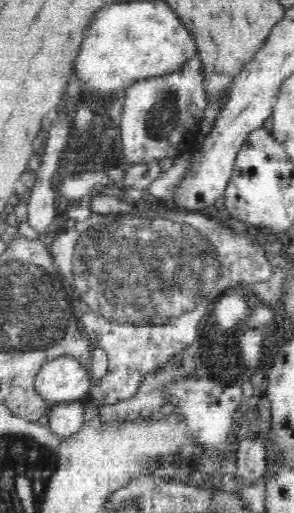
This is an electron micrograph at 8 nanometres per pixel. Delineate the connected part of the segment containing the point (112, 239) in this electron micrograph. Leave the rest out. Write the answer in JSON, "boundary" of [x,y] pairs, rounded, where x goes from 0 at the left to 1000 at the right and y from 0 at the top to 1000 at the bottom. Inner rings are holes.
{"boundary":[[[493,392],[442,394],[439,407],[422,407],[398,419],[354,419],[350,415],[313,413],[303,423],[282,423],[282,431],[262,433],[255,442],[211,452],[184,466],[170,480],[170,491],[197,519],[211,540],[235,542],[241,556],[255,558],[255,579],[269,579],[276,598],[255,595],[255,602],[276,602],[276,618],[262,620],[262,632],[279,643],[296,665],[313,676],[344,676],[361,684],[367,696],[367,719],[361,731],[306,754],[303,774],[327,780],[344,791],[367,791],[405,786],[422,778],[452,774],[500,731],[534,725],[561,715],[605,688],[633,676],[677,665],[677,630],[684,618],[711,610],[718,595],[745,589],[748,581],[772,579],[772,567],[816,567],[867,552],[908,552],[929,544],[929,520],[878,472],[833,458],[813,458],[786,444],[776,444],[755,429],[718,425],[697,413],[677,419],[663,415],[541,415],[541,407],[514,407],[514,400]]]}

